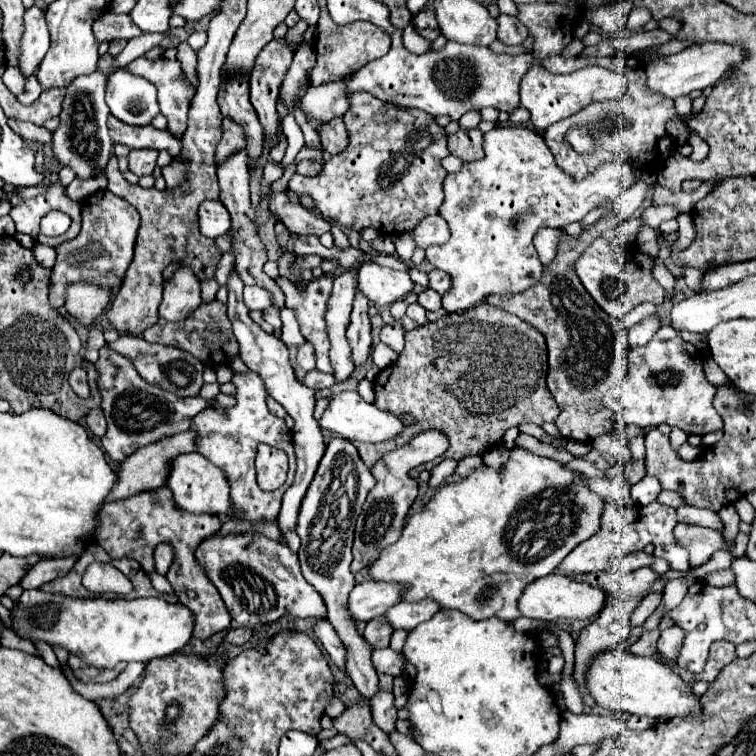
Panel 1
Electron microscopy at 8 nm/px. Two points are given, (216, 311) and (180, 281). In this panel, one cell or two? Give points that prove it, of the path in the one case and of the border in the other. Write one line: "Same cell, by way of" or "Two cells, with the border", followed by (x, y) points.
Two cells, with the border (160, 319), (172, 323), (186, 320), (201, 304), (204, 304)

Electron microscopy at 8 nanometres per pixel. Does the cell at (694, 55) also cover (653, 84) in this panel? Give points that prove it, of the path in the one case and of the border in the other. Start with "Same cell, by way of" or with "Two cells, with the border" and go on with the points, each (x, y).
Same cell, by way of (662, 82)

